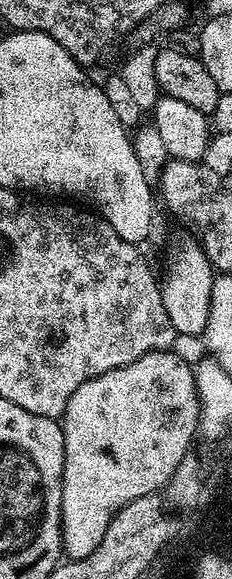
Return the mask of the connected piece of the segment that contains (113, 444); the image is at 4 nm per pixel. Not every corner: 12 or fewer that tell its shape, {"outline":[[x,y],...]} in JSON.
{"outline":[[148,352],[60,419],[62,548],[172,480],[199,433],[194,366]]}

